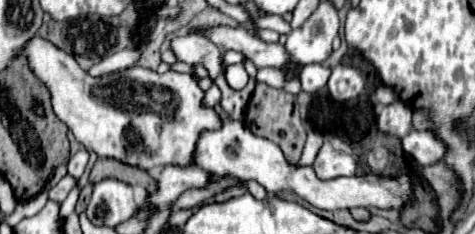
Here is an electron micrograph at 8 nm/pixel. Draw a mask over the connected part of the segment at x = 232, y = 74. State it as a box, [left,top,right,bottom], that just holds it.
[226,63,248,89]

